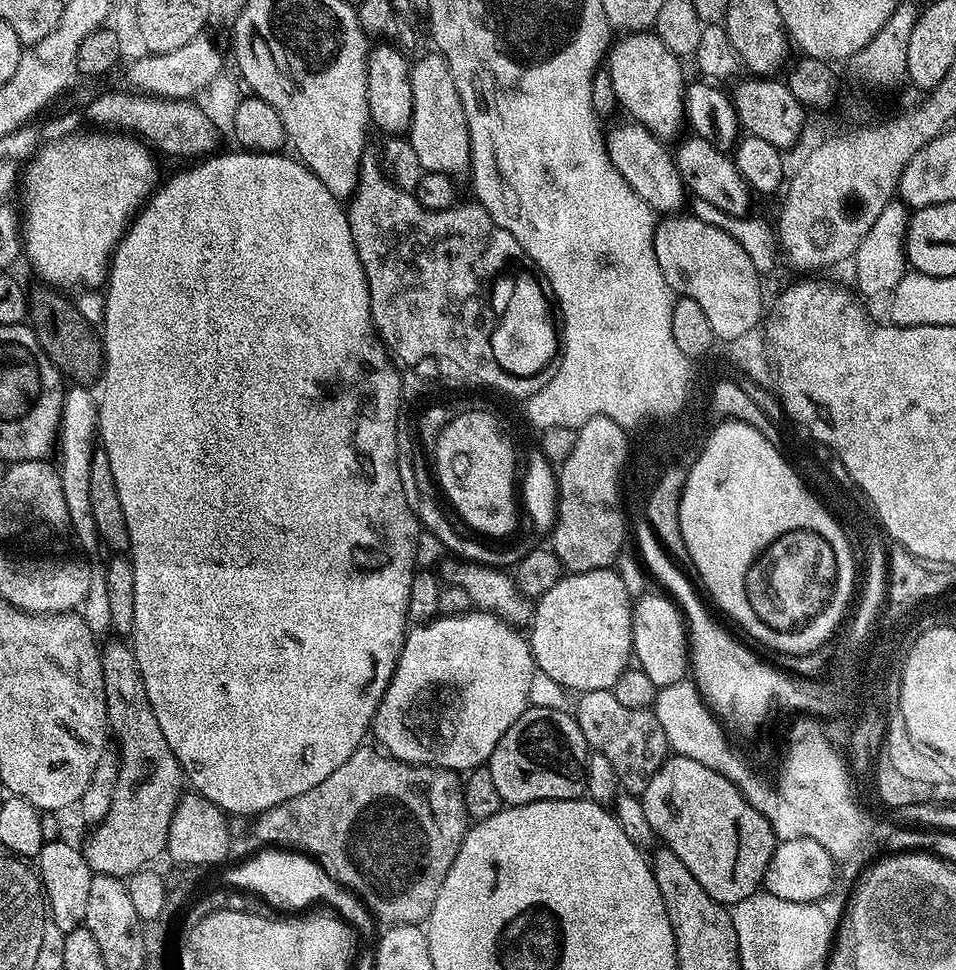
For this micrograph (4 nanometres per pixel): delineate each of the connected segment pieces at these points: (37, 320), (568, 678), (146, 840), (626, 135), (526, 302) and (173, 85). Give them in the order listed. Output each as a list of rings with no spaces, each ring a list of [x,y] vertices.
[[[39,286],[31,289],[28,302],[27,323],[32,333],[38,338],[38,346],[54,362],[60,375],[76,386],[92,386],[104,375],[104,342],[97,329],[88,324],[86,318],[79,313],[75,303],[67,300],[55,287]]]
[[[611,567],[561,576],[557,584],[540,595],[532,609],[532,633],[529,631],[526,639],[532,645],[532,656],[536,659],[537,669],[576,694],[590,690],[611,690],[633,659],[632,605],[626,582],[622,582],[619,571]]]
[[[111,640],[103,645],[100,661],[108,727],[111,735],[120,739],[120,770],[110,810],[104,820],[95,825],[93,832],[96,833],[82,844],[82,851],[93,873],[127,878],[151,865],[148,863],[167,849],[170,818],[182,795],[182,773],[146,698],[136,655],[125,641],[123,644],[120,640]]]
[[[627,123],[616,124],[606,132],[608,157],[614,170],[626,178],[626,186],[630,186],[630,190],[634,190],[634,194],[638,194],[638,198],[642,198],[642,202],[649,204],[656,213],[679,213],[683,209],[680,207],[684,204],[686,189],[669,145],[640,124]]]
[[[524,256],[511,261],[494,284],[492,310],[496,314],[492,315],[492,332],[488,332],[488,352],[500,373],[528,380],[542,364],[552,364],[548,358],[558,358],[562,351],[549,289],[532,261]]]
[[[208,34],[195,36],[186,46],[159,54],[144,54],[128,68],[127,87],[136,94],[158,96],[162,100],[192,100],[199,97],[202,89],[220,72],[220,52]]]

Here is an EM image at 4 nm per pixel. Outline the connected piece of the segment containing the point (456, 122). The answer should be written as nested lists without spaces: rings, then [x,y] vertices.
[[[429,50],[420,61],[410,68],[410,94],[412,95],[412,121],[406,133],[406,139],[414,146],[414,154],[418,154],[418,162],[422,162],[425,172],[441,172],[453,178],[469,171],[472,163],[472,143],[466,122],[466,110],[462,106],[462,98],[458,98],[458,86],[454,86],[454,74],[450,74],[450,66],[441,52]]]

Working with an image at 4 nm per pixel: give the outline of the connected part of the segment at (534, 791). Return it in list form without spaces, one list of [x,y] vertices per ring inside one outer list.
[[[529,706],[502,734],[498,746],[494,746],[487,767],[494,774],[494,786],[505,805],[533,804],[543,800],[578,800],[588,787],[588,757],[590,749],[575,715],[571,711],[544,709]]]

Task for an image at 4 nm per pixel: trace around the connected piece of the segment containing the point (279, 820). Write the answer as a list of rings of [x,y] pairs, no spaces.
[[[361,746],[357,752],[350,754],[350,758],[346,758],[346,762],[342,762],[342,766],[338,766],[338,770],[334,770],[334,774],[330,774],[330,778],[318,782],[318,786],[314,786],[314,790],[306,790],[306,794],[298,794],[294,798],[281,804],[275,804],[270,810],[260,813],[251,823],[253,824],[252,834],[258,841],[264,843],[261,845],[279,846],[284,850],[299,849],[311,856],[320,867],[326,870],[326,874],[330,874],[336,879],[337,884],[347,888],[353,894],[358,894],[359,899],[363,901],[377,921],[385,920],[383,923],[388,926],[393,924],[420,926],[427,921],[430,910],[434,906],[434,898],[438,898],[438,890],[442,890],[442,882],[470,827],[464,801],[464,782],[457,773],[445,768],[431,768],[425,764],[407,764],[401,760],[395,760],[393,756],[389,756],[375,747],[372,747],[373,749],[368,747]]]

